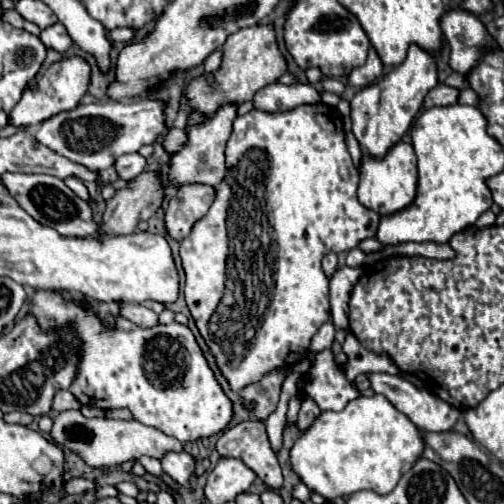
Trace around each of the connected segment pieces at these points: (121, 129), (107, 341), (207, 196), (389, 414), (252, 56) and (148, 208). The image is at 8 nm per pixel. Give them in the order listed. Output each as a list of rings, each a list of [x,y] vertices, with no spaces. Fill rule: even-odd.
[[[140,98],[130,102],[80,104],[74,110],[60,112],[44,120],[34,132],[36,140],[48,146],[52,152],[92,172],[102,172],[110,168],[118,156],[128,152],[138,152],[142,144],[152,144],[162,130],[164,130],[162,104]]]
[[[36,290],[30,298],[30,314],[36,318],[38,326],[44,332],[48,332],[48,328],[60,328],[70,322],[80,340],[78,372],[74,376],[74,384],[70,384],[70,392],[76,396],[80,404],[98,406],[102,410],[128,408],[138,422],[158,428],[164,434],[178,438],[180,442],[212,436],[228,426],[232,418],[232,402],[216,382],[188,326],[172,322],[172,324],[156,324],[154,328],[138,328],[130,320],[116,316],[114,328],[106,328],[106,324],[94,312],[94,308],[84,310],[86,302],[90,300],[76,300],[70,292],[62,290]]]
[[[184,184],[182,188],[178,188],[164,216],[164,226],[168,236],[172,236],[178,242],[184,240],[190,234],[192,224],[208,212],[212,202],[214,202],[212,186]]]
[[[374,394],[372,398],[360,396],[348,402],[340,412],[322,412],[290,448],[290,466],[314,494],[320,494],[328,502],[332,502],[340,496],[350,496],[362,490],[388,494],[398,484],[400,480],[398,476],[408,472],[412,464],[420,458],[422,448],[424,448],[422,434],[408,420],[408,416],[396,410],[382,394]]]
[[[258,24],[250,28],[242,28],[236,34],[230,34],[226,44],[222,46],[222,64],[216,72],[194,76],[186,86],[186,100],[194,112],[200,112],[204,118],[212,118],[214,112],[224,104],[242,104],[252,100],[252,96],[276,82],[286,72],[286,62],[278,52],[276,34],[272,24]]]
[[[158,172],[138,174],[106,204],[104,224],[98,234],[132,234],[140,220],[148,220],[158,212],[162,200],[164,186]]]

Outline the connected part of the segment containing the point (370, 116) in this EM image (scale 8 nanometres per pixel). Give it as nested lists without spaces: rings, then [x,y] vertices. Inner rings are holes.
[[[412,44],[402,64],[394,66],[380,82],[356,92],[356,96],[350,100],[350,118],[352,132],[362,144],[364,152],[374,158],[384,158],[384,154],[406,134],[414,116],[422,108],[424,96],[434,86],[438,86],[436,58],[418,44]]]

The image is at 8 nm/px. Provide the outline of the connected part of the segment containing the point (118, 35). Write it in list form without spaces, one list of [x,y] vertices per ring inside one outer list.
[[[116,28],[108,31],[108,38],[115,42],[130,42],[134,38],[134,30],[130,28]]]

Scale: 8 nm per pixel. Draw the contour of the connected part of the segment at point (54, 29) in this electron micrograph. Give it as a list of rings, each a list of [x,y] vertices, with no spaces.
[[[60,22],[52,24],[50,28],[44,28],[38,38],[42,40],[42,44],[44,44],[46,48],[52,48],[52,50],[56,50],[56,52],[66,52],[66,50],[72,46],[70,36],[68,36],[66,28],[64,28]]]

